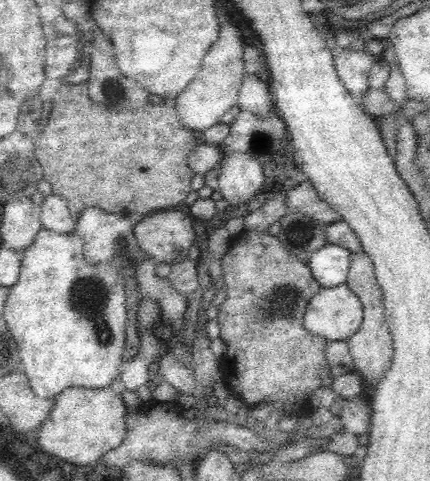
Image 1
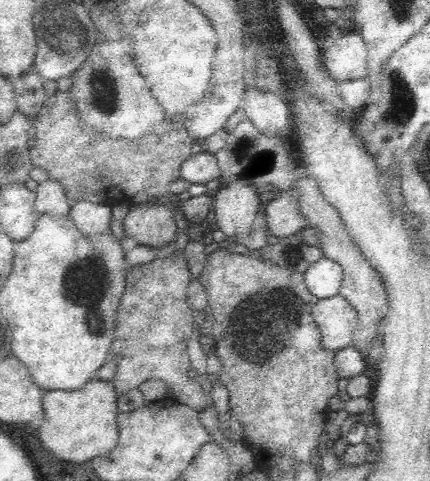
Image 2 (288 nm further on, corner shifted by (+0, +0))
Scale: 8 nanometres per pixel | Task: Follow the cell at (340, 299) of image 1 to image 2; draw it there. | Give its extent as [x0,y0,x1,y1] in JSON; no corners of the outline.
[312,294,358,352]

